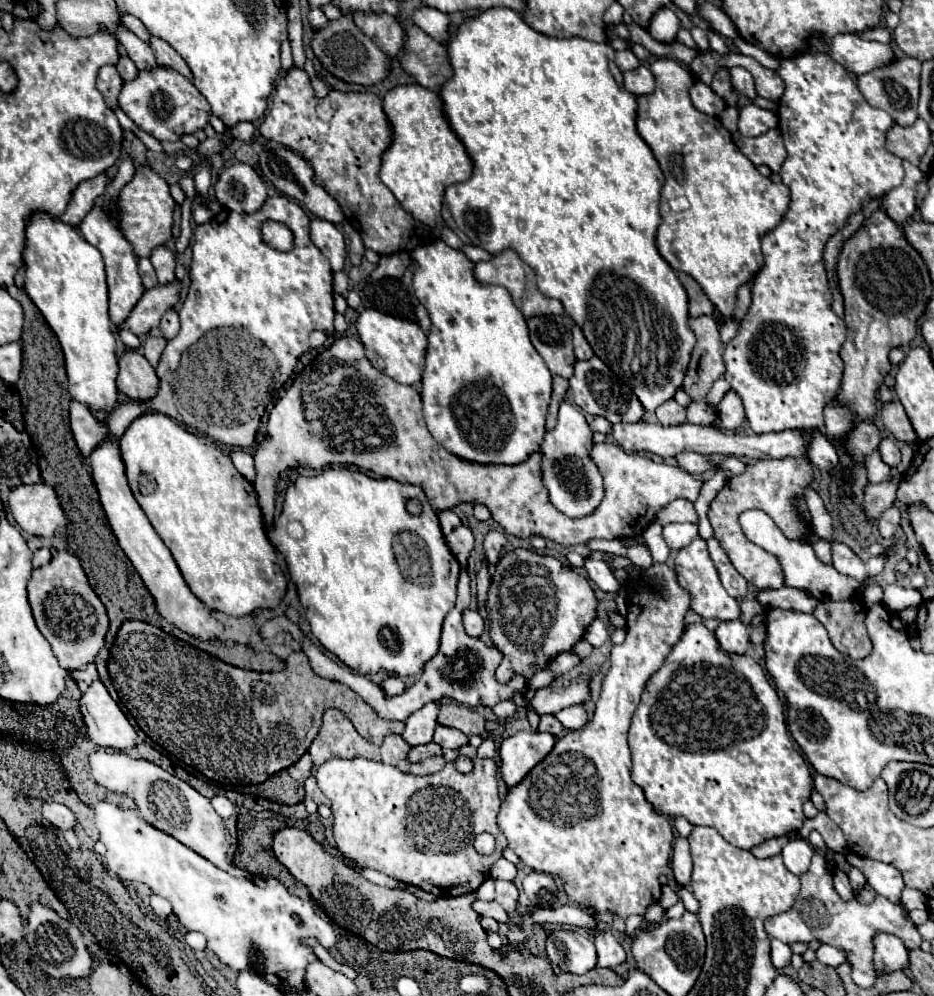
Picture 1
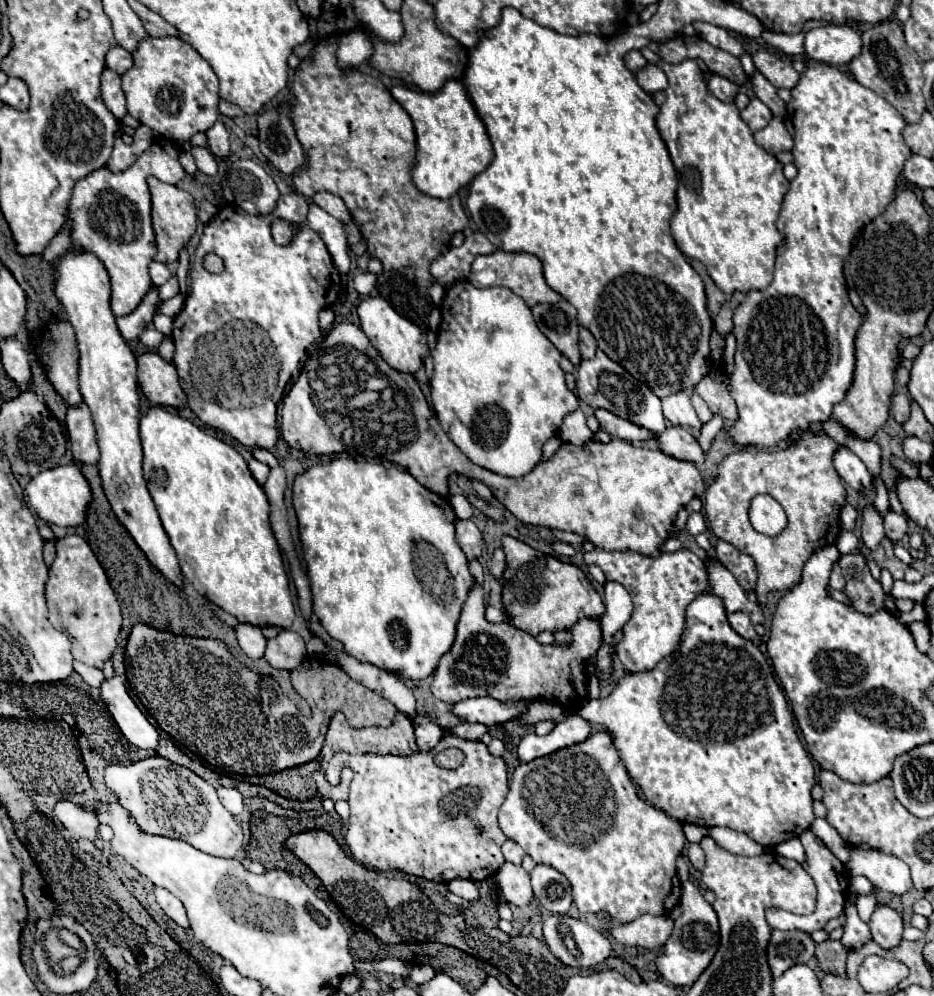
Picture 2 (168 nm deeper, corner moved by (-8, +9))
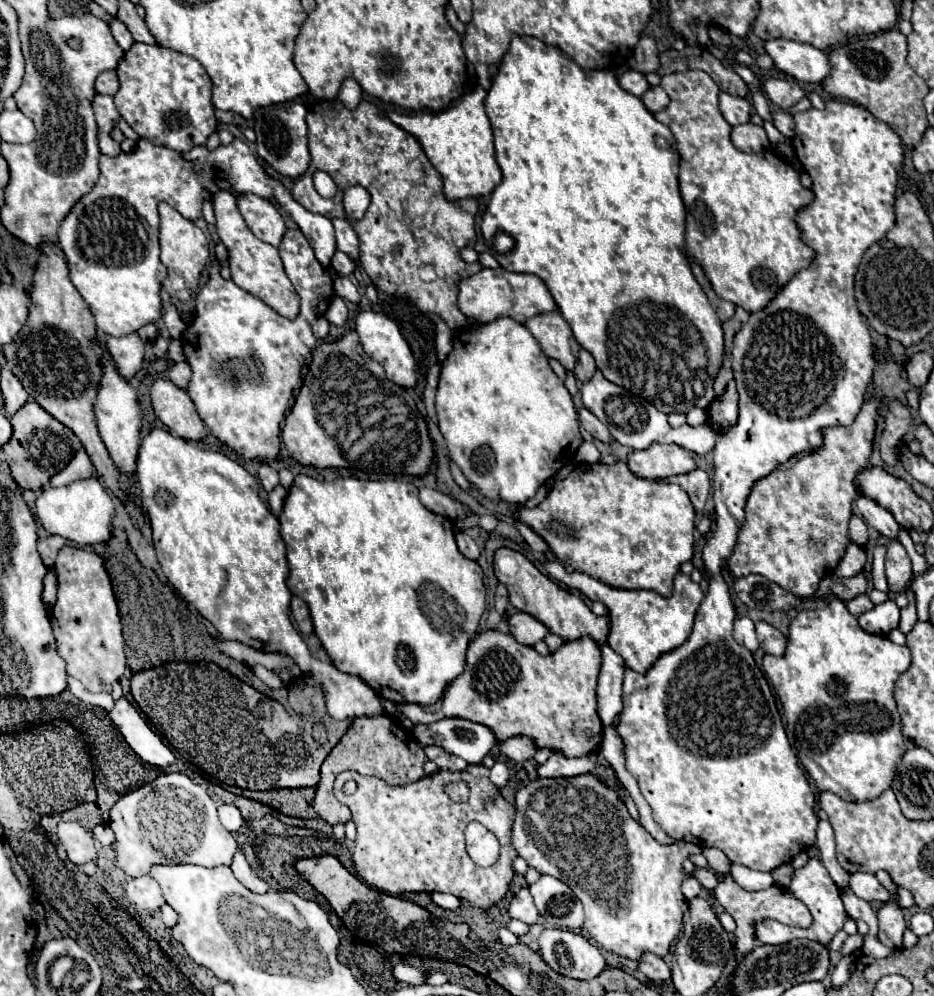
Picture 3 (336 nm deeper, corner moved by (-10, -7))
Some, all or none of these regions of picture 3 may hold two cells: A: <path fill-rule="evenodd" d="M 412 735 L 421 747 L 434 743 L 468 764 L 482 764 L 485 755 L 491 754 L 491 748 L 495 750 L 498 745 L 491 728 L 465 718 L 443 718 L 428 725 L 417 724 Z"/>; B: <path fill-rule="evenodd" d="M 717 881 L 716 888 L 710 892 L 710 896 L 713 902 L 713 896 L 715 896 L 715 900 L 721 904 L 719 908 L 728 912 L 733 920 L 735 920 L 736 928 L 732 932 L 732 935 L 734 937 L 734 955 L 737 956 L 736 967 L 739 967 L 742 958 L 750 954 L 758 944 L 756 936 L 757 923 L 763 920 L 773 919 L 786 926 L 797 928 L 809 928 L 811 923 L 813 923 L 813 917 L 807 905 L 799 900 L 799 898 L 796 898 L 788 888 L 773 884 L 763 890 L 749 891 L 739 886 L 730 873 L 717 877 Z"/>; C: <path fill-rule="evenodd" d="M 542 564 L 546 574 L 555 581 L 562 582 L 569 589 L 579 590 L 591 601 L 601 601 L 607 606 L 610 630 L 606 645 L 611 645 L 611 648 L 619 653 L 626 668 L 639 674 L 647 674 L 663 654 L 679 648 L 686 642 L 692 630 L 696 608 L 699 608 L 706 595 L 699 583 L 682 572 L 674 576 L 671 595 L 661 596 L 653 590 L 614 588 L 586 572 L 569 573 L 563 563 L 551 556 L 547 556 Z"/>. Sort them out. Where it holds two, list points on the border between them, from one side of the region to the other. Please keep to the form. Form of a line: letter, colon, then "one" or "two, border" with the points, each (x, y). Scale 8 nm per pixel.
A: one
B: one
C: one

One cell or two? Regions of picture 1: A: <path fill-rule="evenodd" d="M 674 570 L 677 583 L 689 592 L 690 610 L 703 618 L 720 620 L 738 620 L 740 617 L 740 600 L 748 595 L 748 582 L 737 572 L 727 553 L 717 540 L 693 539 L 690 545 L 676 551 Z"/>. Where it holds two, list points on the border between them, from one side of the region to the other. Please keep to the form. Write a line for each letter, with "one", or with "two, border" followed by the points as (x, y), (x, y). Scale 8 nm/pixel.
A: two, border (706, 540), (708, 553), (722, 586), (738, 601)

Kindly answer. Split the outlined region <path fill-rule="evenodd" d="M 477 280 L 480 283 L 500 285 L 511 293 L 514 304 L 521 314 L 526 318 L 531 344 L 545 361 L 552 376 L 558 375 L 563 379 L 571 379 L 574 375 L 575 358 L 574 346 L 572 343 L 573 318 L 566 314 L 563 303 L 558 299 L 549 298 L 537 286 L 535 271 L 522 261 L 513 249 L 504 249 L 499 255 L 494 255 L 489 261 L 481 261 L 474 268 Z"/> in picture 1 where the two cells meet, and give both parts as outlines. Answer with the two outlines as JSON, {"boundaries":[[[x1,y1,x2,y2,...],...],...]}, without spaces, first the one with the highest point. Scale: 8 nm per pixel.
{"boundaries":[[[504,249,502,253,494,255,489,261,478,262,475,265,474,272,480,283,500,285,500,287,505,287,505,289,509,290,514,304,526,319,542,315,558,316,566,314,561,301,556,298,549,298,539,291,535,271,525,261,521,260,518,253,513,249]],[[569,314,542,315,526,319,531,344,545,361,552,376,571,379,575,358,572,343,573,318]]]}

